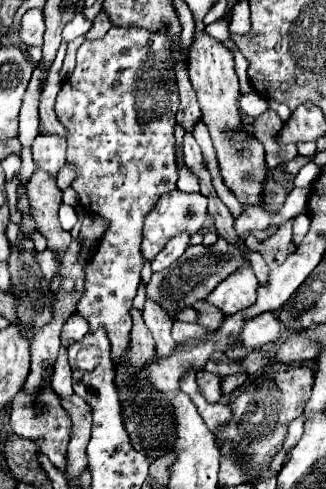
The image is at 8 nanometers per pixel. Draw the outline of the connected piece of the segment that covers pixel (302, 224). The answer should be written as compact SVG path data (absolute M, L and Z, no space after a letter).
M299 214L295 218L295 224L293 224L293 244L295 246L303 240L303 236L307 234L307 230L309 230L309 216L307 214Z

